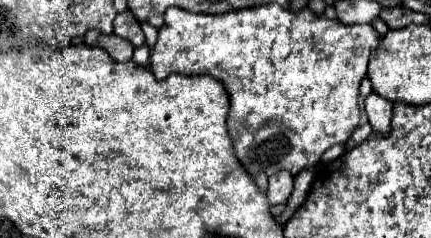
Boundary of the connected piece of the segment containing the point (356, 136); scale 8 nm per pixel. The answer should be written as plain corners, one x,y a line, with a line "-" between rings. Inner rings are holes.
363,124
363,126
359,126
359,128
353,132
351,140
347,140
347,150
349,150
349,148
355,148
357,144
361,144
369,134
371,134
371,124

